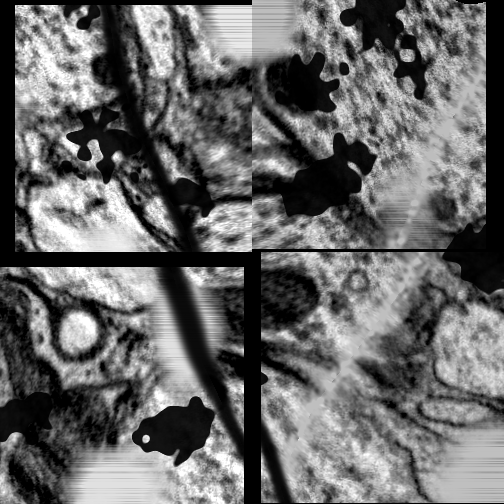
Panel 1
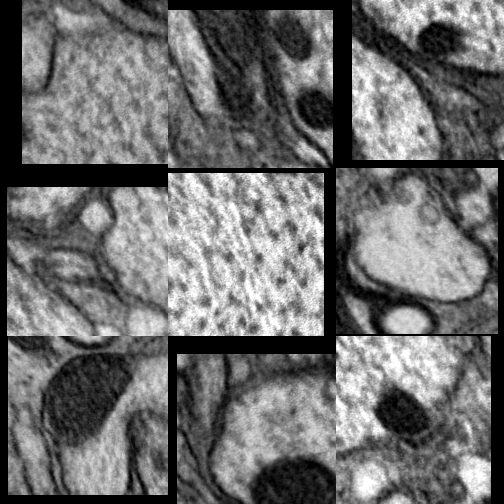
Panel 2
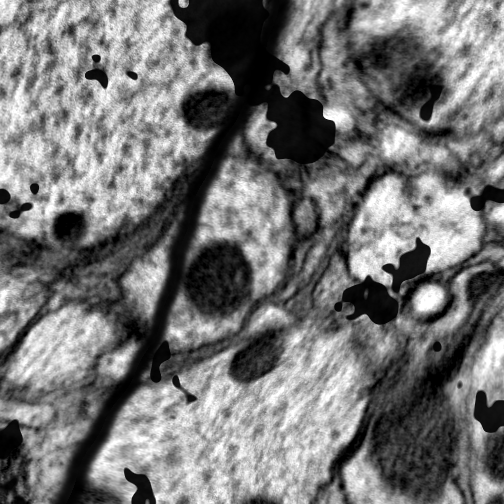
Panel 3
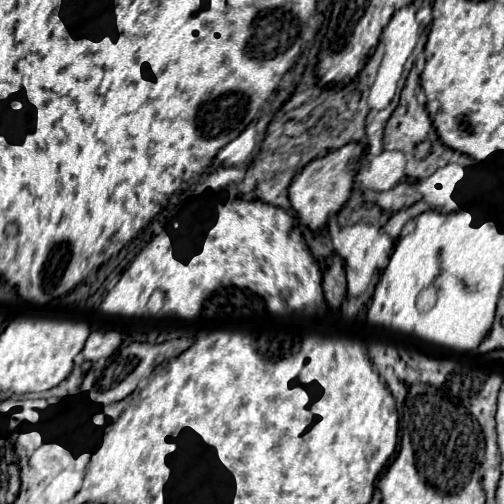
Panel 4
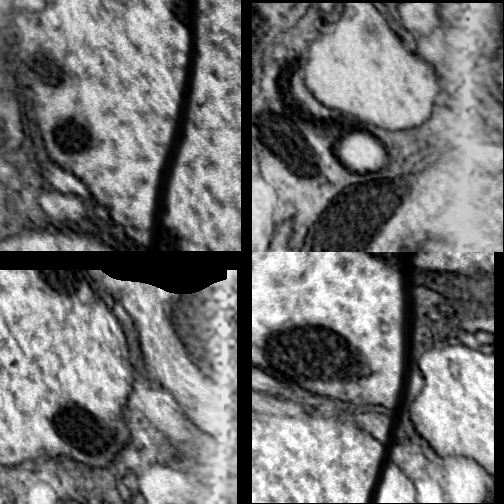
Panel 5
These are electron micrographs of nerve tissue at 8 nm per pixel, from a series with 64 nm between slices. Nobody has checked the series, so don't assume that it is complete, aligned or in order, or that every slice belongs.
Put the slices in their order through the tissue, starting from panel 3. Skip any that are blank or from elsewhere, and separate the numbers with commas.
3, 4, 1, 2, 5

